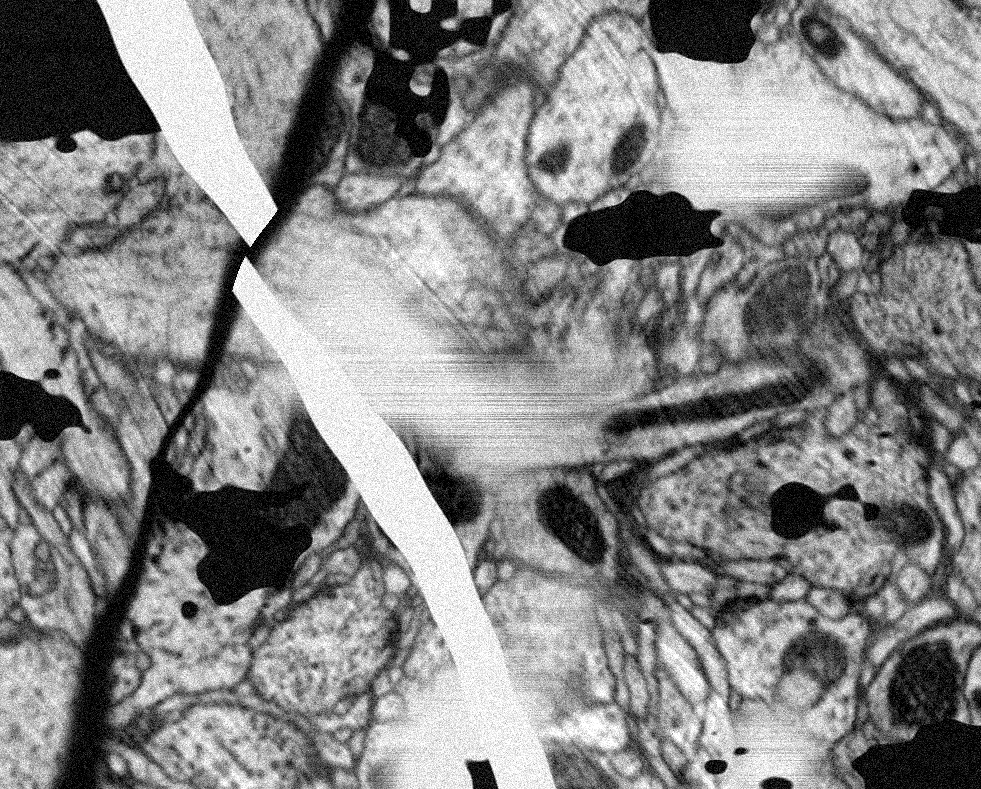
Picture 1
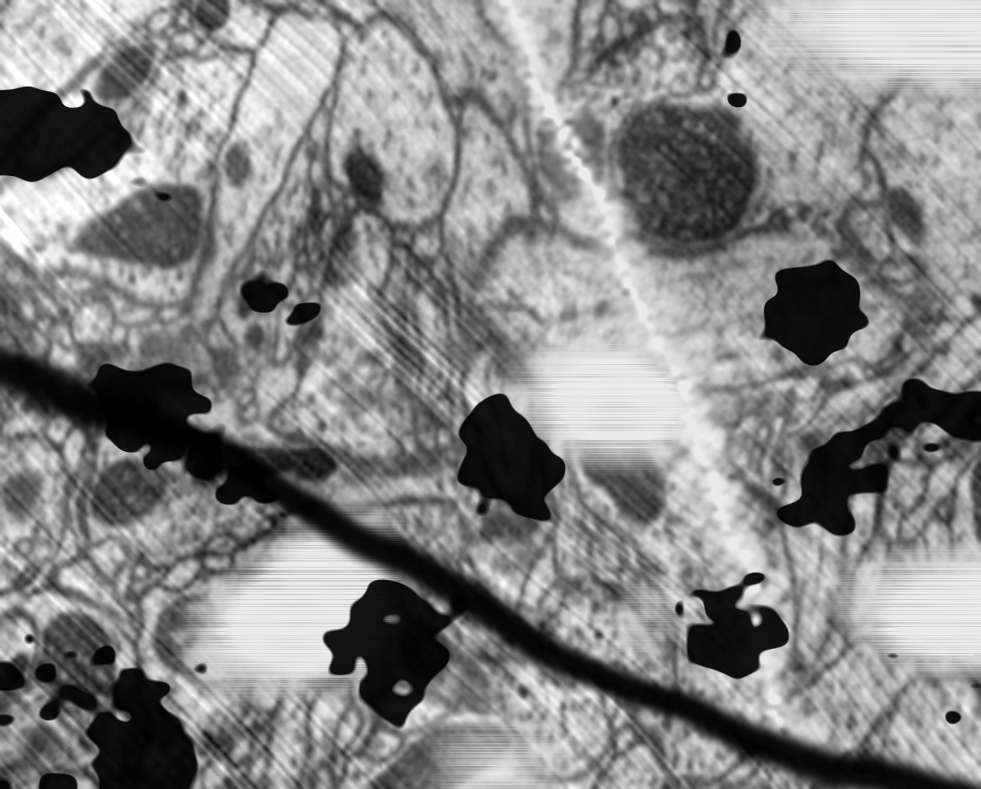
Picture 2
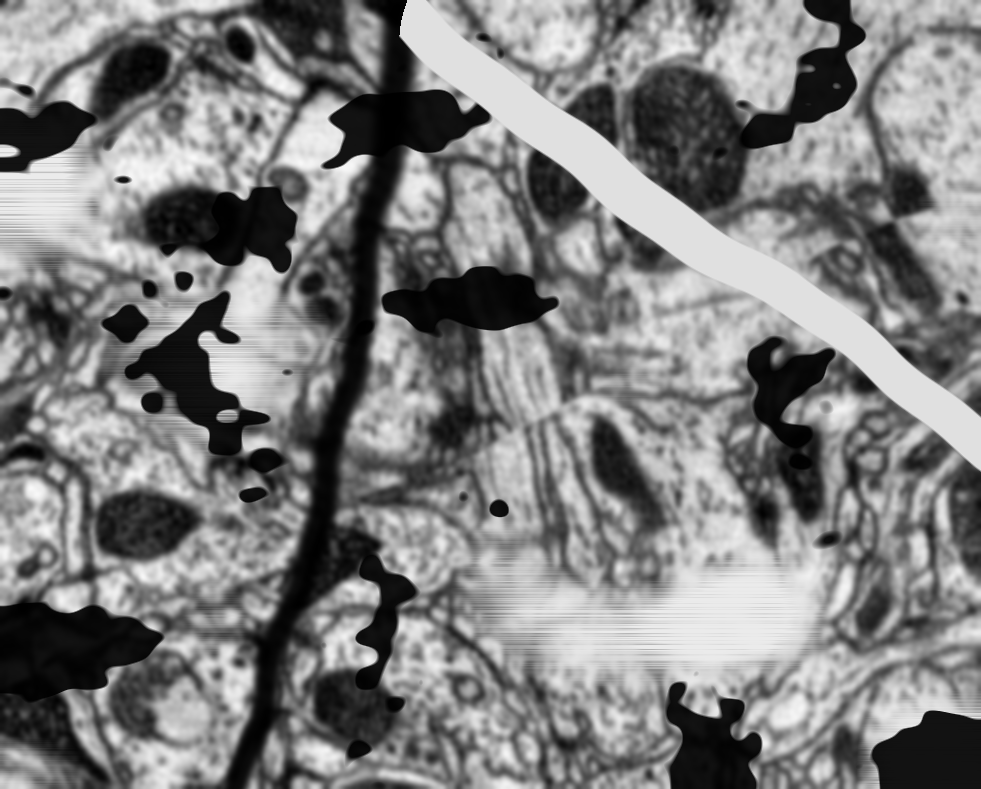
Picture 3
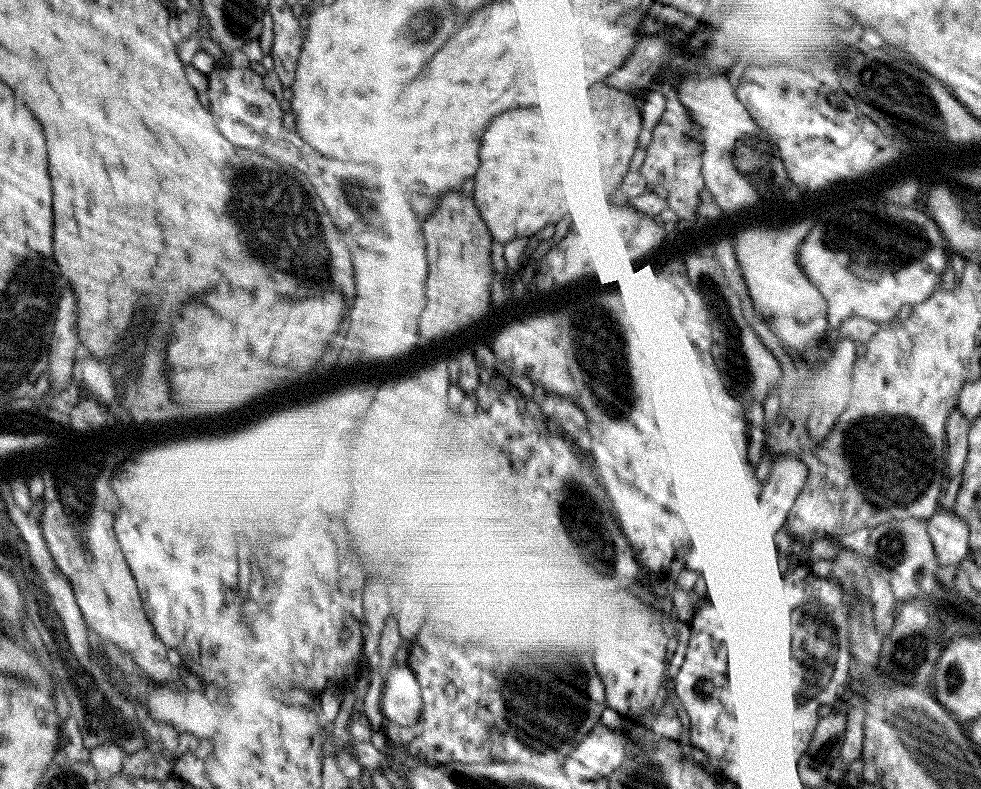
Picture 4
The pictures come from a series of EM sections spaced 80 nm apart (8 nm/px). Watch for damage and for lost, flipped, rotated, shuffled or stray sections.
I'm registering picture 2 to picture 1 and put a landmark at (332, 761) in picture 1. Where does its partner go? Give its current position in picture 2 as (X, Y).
(635, 717)

